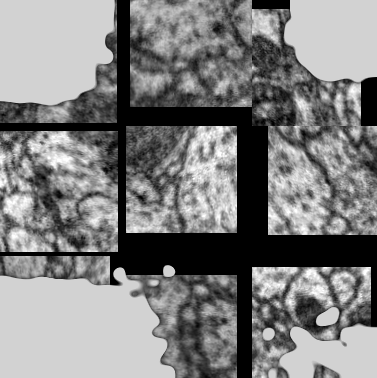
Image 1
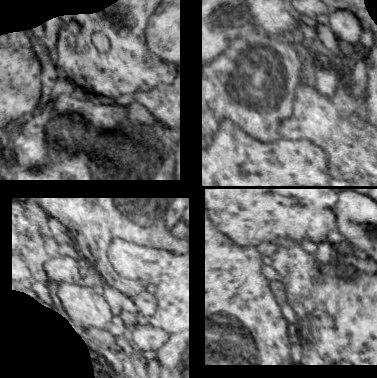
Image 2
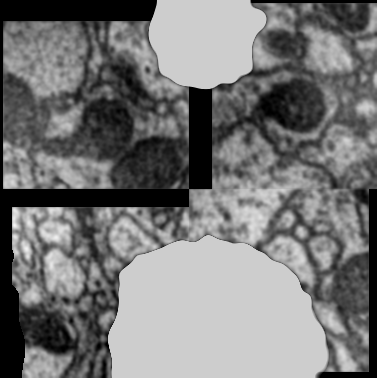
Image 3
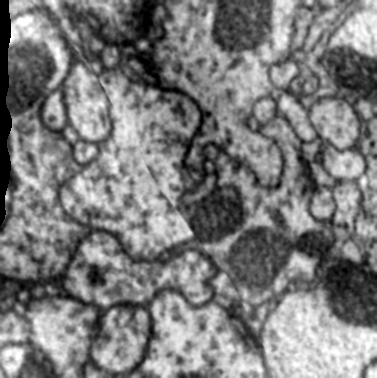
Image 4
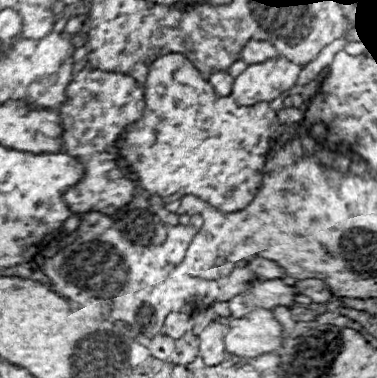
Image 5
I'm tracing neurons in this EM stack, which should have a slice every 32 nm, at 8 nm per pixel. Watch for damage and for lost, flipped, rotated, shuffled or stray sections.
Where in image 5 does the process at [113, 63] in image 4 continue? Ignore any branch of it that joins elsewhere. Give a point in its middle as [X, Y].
[289, 115]

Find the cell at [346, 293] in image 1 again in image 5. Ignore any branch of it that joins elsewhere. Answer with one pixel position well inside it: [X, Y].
[253, 51]

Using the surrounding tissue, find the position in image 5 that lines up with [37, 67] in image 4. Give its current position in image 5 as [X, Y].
[292, 27]

